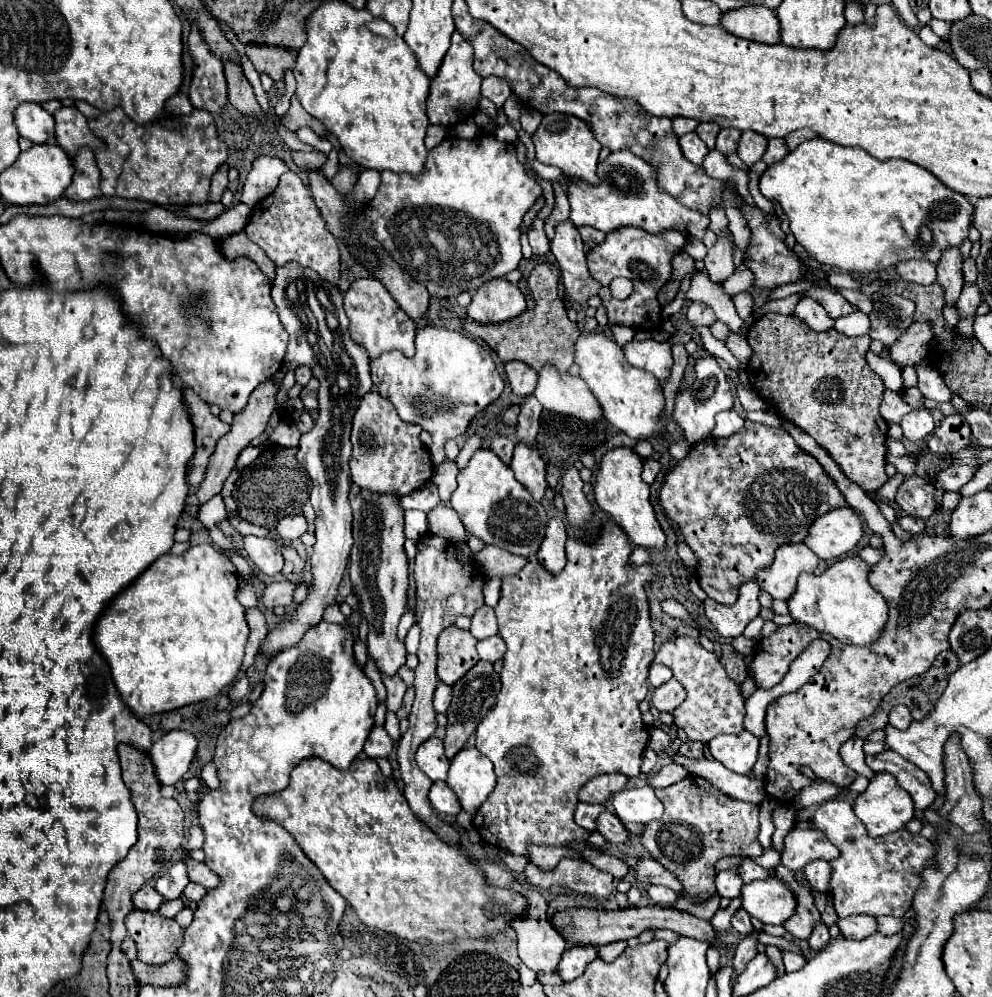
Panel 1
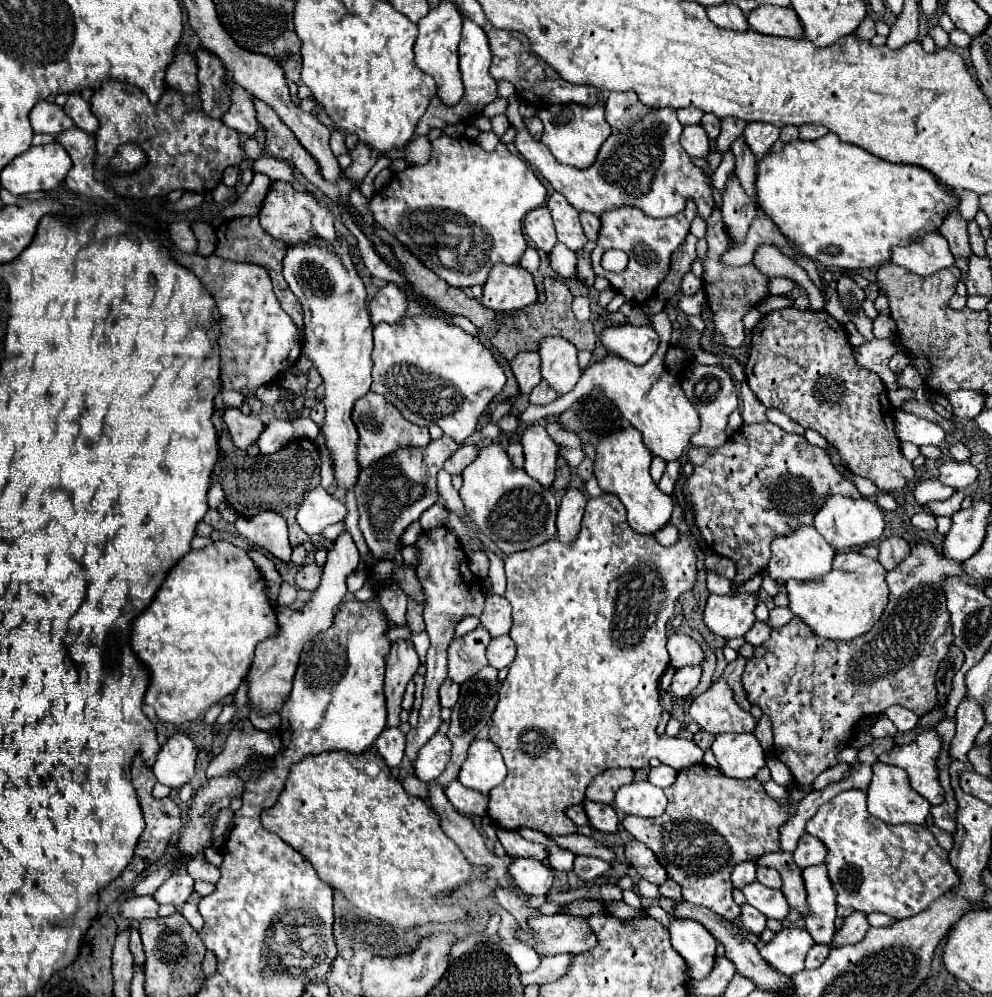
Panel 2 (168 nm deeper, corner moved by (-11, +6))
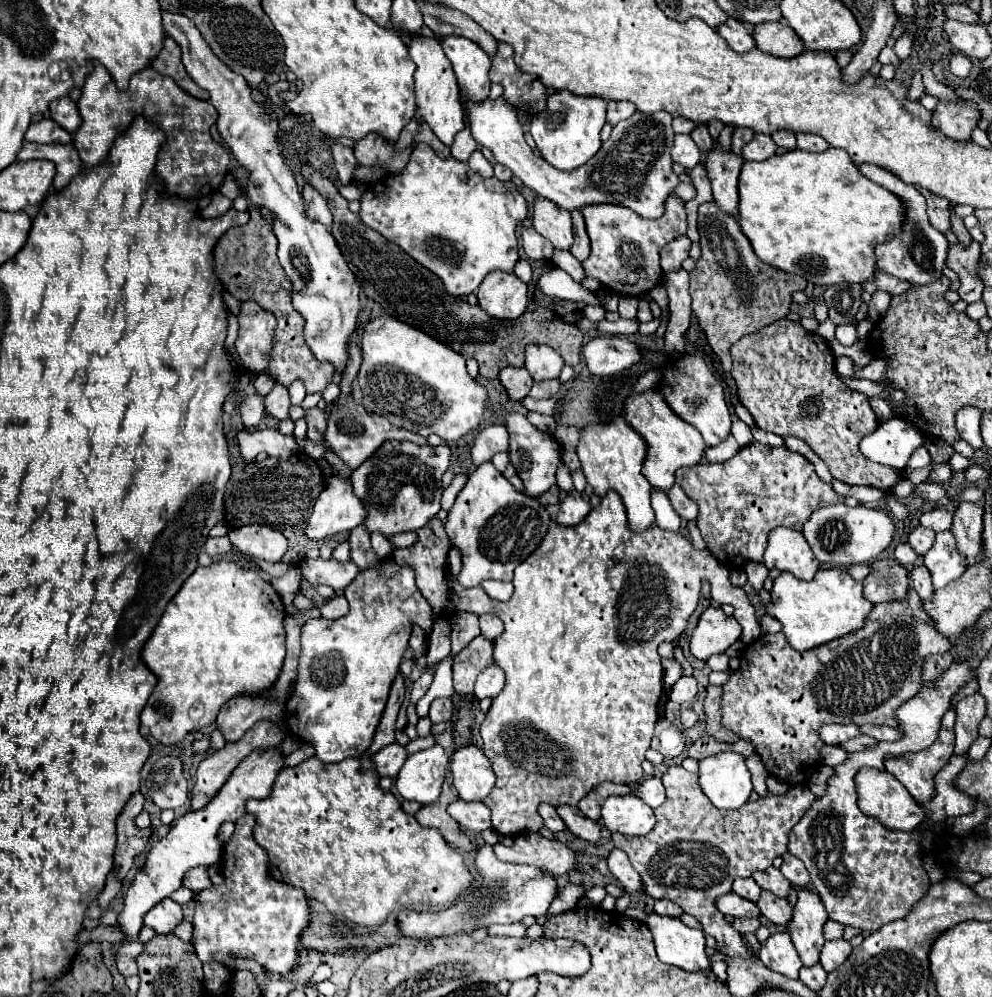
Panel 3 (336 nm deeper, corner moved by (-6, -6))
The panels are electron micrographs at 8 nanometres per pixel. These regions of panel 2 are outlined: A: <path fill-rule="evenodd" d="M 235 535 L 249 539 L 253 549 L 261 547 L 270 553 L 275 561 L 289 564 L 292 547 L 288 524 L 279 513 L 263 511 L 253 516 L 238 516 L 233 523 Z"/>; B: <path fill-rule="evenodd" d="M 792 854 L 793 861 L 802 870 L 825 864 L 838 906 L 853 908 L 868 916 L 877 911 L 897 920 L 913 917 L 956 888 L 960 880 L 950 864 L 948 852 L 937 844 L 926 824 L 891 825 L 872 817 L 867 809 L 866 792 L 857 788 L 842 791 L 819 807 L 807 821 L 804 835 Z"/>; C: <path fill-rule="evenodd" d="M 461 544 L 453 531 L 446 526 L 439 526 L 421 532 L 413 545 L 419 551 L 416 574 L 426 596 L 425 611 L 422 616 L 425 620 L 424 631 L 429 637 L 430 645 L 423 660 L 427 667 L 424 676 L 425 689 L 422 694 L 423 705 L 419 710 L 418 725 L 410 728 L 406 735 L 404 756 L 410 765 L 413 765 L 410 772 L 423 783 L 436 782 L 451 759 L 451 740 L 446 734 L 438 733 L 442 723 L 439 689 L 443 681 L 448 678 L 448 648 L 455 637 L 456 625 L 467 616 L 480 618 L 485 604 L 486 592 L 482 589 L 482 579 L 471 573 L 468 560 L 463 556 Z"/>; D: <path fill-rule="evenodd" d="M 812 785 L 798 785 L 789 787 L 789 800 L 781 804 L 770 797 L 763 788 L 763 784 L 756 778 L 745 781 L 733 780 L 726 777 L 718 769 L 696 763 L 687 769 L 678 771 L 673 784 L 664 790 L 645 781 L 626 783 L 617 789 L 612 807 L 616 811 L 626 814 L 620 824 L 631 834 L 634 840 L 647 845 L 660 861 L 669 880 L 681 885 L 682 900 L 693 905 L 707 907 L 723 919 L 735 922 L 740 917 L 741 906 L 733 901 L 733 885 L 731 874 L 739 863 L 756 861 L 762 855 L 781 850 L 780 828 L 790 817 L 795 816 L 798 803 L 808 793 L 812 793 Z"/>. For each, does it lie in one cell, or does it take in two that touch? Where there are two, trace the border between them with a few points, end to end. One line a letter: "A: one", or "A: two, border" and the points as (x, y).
A: one
B: two, border (804, 833), (807, 832), (816, 836), (824, 846), (826, 849), (824, 863)
C: two, border (437, 731), (417, 751), (415, 757), (410, 762)
D: two, border (664, 790), (666, 806), (656, 817), (627, 816)

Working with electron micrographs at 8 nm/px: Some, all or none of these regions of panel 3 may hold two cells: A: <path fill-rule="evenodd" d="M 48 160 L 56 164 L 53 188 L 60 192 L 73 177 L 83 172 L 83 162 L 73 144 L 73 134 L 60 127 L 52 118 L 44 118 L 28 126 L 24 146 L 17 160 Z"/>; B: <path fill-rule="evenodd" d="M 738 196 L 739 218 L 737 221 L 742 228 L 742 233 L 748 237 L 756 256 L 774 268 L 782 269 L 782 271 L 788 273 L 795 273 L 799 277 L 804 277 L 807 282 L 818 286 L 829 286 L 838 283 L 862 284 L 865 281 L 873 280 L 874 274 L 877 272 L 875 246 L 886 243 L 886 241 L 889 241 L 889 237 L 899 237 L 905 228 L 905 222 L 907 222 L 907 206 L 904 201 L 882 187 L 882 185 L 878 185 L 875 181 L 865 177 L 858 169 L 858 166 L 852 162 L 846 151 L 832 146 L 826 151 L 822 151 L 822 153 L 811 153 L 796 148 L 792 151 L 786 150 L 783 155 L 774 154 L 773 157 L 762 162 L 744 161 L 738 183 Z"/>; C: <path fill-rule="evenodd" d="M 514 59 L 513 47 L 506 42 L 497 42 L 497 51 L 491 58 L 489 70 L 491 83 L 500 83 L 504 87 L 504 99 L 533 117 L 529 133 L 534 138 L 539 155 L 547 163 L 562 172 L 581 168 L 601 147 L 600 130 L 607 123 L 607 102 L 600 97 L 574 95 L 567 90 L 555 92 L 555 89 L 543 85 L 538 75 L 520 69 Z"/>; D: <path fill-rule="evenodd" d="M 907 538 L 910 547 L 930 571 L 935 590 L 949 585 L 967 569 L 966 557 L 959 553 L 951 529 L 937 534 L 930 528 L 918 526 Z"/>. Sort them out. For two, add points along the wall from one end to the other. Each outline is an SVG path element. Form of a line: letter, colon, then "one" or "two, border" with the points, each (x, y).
A: two, border (25, 142), (49, 143), (72, 142)
B: one
C: two, border (554, 91), (546, 100), (545, 108), (532, 116)
D: two, border (936, 533), (931, 547), (920, 557)

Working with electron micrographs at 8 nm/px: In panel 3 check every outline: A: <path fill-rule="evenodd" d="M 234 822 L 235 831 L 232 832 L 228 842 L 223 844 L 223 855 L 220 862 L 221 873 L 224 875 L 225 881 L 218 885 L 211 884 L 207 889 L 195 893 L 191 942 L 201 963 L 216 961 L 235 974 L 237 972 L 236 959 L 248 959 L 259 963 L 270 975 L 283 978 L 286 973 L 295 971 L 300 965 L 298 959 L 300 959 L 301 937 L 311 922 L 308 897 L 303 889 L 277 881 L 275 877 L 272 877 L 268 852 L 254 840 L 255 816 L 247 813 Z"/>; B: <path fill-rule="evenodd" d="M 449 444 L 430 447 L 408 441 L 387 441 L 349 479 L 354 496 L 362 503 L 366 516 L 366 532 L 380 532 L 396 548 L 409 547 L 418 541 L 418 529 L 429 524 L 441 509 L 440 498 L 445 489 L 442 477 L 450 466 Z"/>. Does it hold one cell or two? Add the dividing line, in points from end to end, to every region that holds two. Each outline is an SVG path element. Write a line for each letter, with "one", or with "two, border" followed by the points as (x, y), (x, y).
A: one
B: two, border (416, 532), (414, 530), (405, 530), (386, 537)

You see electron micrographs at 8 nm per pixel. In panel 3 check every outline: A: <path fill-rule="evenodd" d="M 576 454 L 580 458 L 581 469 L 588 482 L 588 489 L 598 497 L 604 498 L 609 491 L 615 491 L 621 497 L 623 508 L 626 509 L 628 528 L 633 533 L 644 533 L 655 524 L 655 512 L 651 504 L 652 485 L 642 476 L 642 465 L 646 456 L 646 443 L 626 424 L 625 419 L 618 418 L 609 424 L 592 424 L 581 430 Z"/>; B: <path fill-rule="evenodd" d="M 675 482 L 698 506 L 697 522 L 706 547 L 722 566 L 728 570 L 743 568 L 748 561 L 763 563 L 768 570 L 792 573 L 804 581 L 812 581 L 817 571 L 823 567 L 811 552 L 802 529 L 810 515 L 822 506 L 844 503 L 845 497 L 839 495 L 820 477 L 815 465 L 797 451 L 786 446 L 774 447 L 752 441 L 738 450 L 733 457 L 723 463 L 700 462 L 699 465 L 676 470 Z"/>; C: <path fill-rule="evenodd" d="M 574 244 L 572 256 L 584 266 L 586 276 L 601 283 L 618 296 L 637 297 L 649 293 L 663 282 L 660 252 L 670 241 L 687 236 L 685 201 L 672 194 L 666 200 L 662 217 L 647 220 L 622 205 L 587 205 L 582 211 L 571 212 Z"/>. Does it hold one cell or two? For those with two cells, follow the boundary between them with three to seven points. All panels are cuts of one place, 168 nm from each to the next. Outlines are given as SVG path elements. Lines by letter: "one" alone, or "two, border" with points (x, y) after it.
A: one
B: two, border (801, 532), (781, 525), (774, 528), (767, 537), (767, 544), (762, 555), (763, 562)
C: two, border (581, 211), (590, 242), (590, 252), (583, 262)

